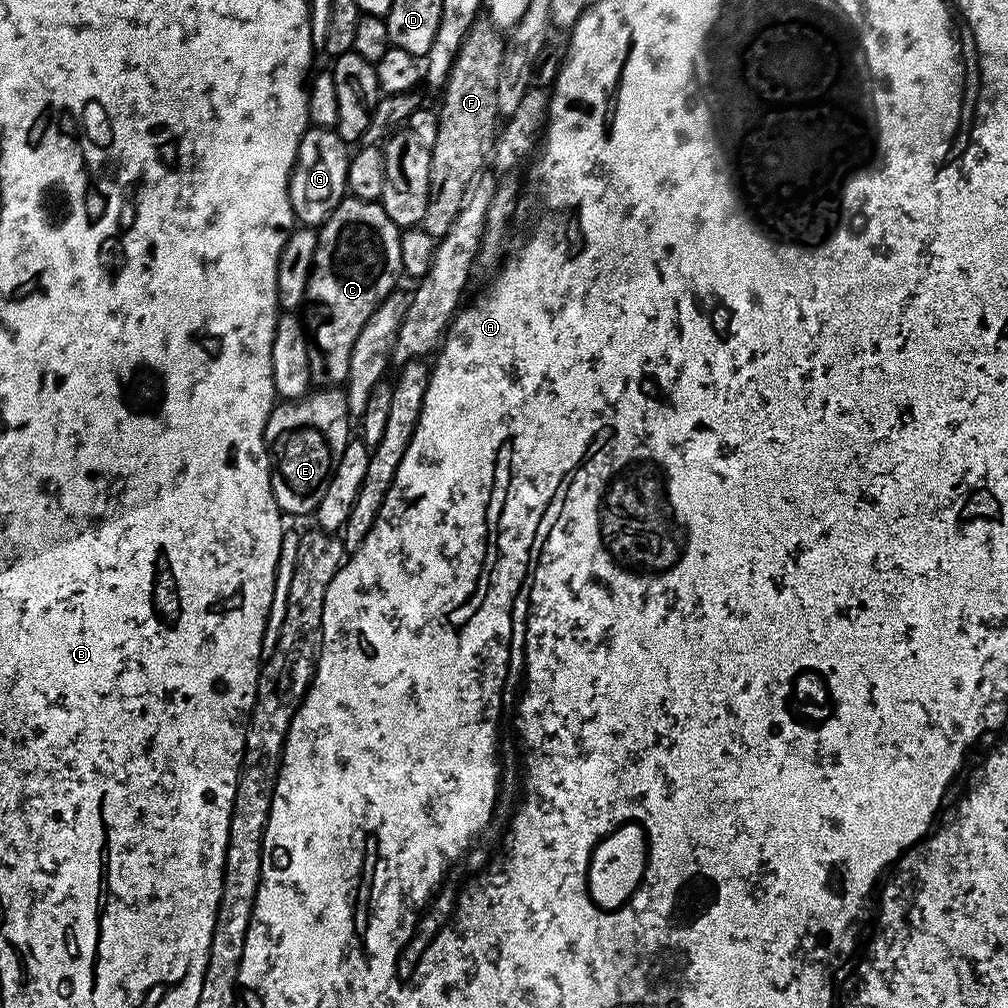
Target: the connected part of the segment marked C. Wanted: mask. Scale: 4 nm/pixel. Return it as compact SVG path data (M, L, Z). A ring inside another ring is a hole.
M345 198L341 200L340 205L336 207L330 214L330 218L326 218L324 224L318 228L318 246L314 252L314 262L310 270L310 278L308 279L308 298L307 303L313 304L312 317L307 317L306 324L310 343L310 370L312 371L312 379L320 386L340 386L347 381L348 371L350 370L350 352L354 350L354 341L358 339L358 334L362 330L362 326L366 326L366 322L374 310L378 310L380 303L385 300L390 293L397 291L399 280L402 280L404 267L402 266L402 246L400 245L400 234L402 229L395 224L390 218L390 214L386 214L383 203L374 200L358 200L355 198Z

